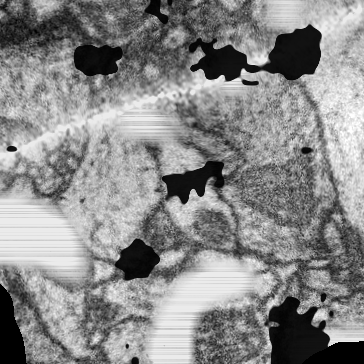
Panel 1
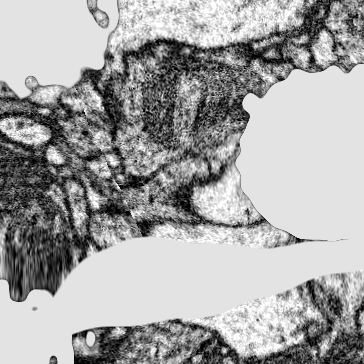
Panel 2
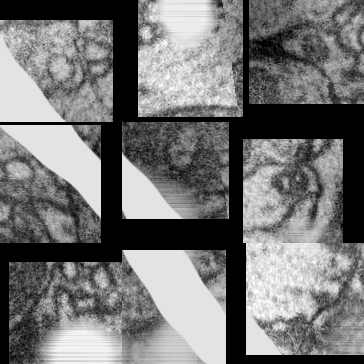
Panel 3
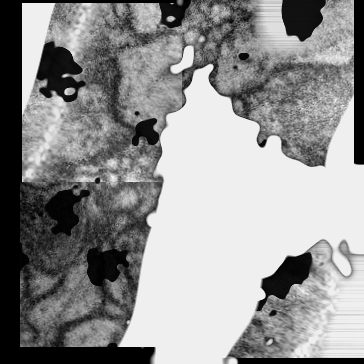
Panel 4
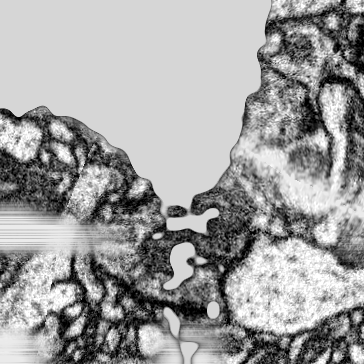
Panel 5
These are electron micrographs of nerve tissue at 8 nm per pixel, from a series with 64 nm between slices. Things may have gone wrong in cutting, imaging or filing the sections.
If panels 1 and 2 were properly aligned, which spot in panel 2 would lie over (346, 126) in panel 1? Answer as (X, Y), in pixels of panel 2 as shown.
(189, 22)

